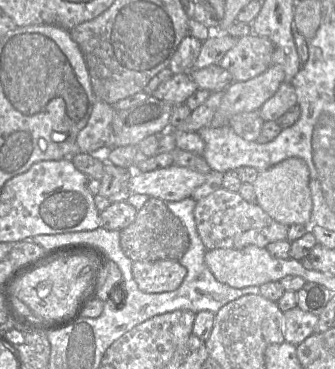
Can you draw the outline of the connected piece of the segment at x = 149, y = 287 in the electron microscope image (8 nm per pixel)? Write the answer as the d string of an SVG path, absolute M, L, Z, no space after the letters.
M176 260L134 261L131 270L138 288L145 293L174 291L187 274Z

